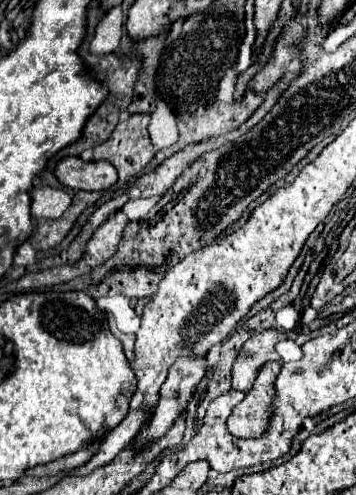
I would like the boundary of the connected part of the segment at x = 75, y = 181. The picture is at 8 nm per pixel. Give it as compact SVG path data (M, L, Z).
M64 157L56 163L54 175L62 185L80 191L98 191L108 189L116 183L116 169L106 161L82 161L80 157Z

